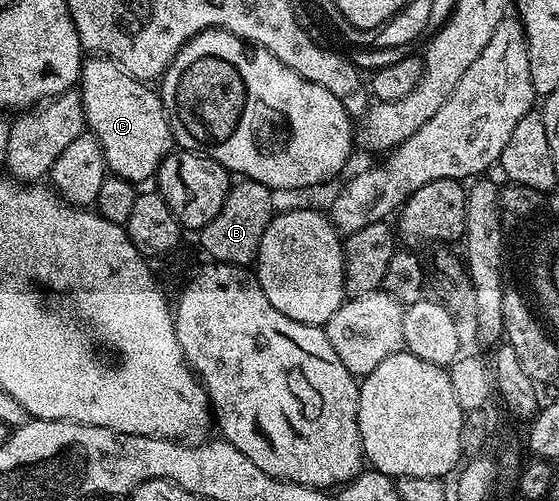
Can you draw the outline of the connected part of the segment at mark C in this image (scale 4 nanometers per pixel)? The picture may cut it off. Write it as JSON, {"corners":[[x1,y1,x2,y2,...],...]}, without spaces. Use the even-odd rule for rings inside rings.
{"corners":[[93,53,82,62,79,90,83,101,83,113,85,114,85,126,99,141,103,149,106,168,112,174,126,179,134,185,141,185,144,179,152,180,156,176,161,162,174,150,173,130,169,124,169,118,161,104,161,96,153,91,148,82,136,79,134,75,128,75,114,59,108,59,100,53]]}

